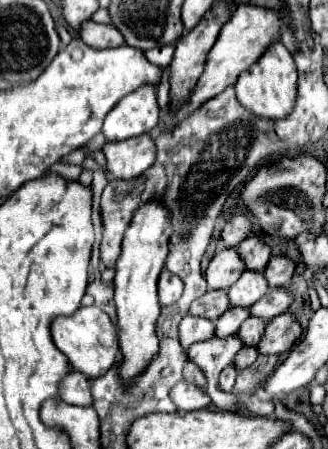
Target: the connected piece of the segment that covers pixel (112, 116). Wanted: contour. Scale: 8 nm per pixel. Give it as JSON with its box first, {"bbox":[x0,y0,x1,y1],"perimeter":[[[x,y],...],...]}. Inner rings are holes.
{"bbox":[103,83,159,141],"perimeter":[[[147,83],[145,87],[139,87],[137,91],[125,95],[125,99],[121,99],[117,107],[109,111],[109,115],[105,117],[103,133],[107,141],[131,139],[149,133],[157,125],[157,119],[159,119],[157,93],[155,87],[149,87]]]}

